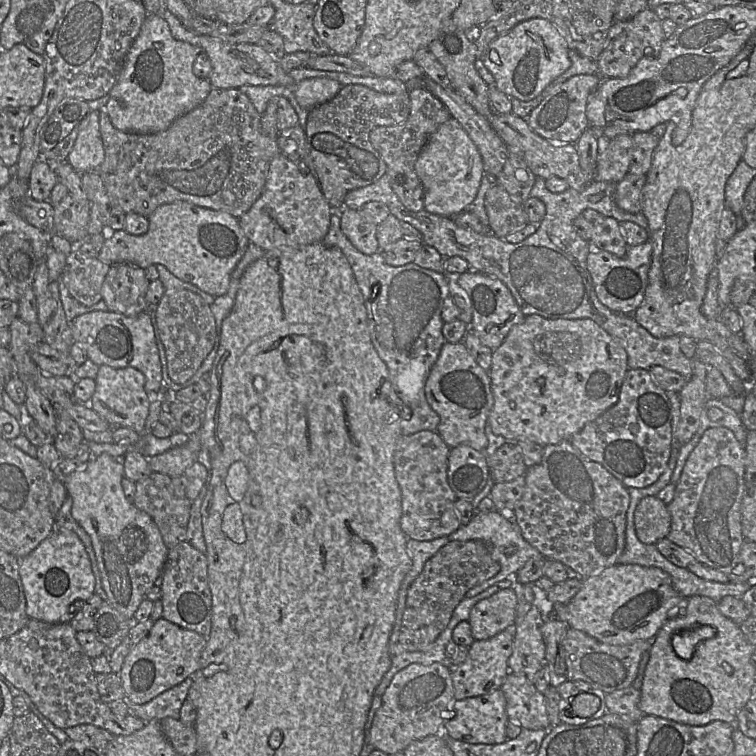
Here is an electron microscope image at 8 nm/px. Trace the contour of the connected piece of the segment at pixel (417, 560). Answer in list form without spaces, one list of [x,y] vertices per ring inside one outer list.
[[[443,536],[430,541],[419,541],[409,538],[407,550],[412,559],[412,567],[405,576],[398,595],[395,622],[401,622],[406,605],[407,592],[412,582],[422,572],[427,560],[435,555],[438,550],[449,542],[448,536]]]

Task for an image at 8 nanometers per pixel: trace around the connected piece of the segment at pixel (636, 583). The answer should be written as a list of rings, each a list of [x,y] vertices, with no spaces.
[[[616,563],[582,579],[579,591],[566,604],[544,603],[543,615],[565,621],[569,627],[602,643],[626,645],[636,640],[652,640],[672,614],[684,610],[684,600],[663,570]]]

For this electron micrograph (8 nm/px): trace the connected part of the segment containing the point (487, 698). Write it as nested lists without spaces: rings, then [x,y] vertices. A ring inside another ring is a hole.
[[[499,688],[480,696],[455,700],[452,713],[447,715],[442,732],[456,740],[471,744],[500,744],[507,739],[507,721],[505,694]]]

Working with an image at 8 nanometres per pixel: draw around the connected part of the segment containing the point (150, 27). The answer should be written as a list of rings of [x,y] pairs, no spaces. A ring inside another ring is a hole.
[[[159,14],[147,15],[141,30],[130,47],[118,79],[109,92],[109,100],[105,106],[113,126],[128,133],[156,133],[168,129],[180,116],[199,106],[209,95],[212,85],[208,79],[197,77],[193,66],[201,49],[175,39],[170,31],[169,24]]]

